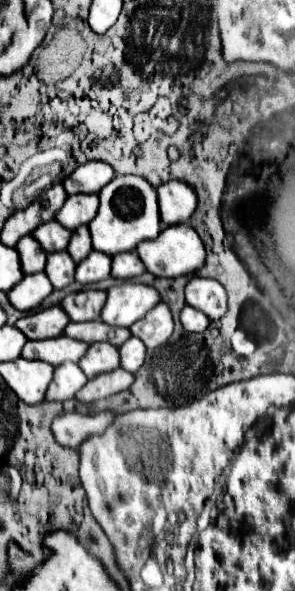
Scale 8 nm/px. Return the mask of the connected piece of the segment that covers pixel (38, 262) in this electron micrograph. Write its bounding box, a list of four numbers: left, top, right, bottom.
[16,235,48,275]

